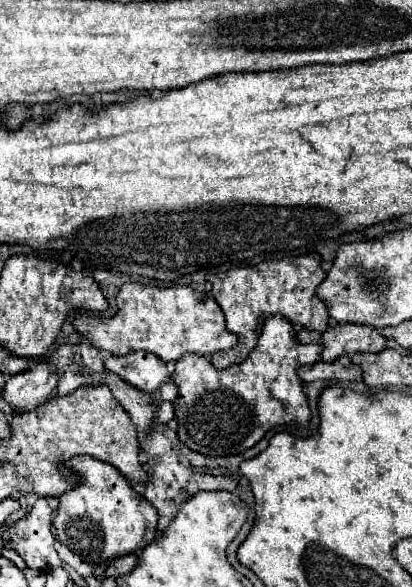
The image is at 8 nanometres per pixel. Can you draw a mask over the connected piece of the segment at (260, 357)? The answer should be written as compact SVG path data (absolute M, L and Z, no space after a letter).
M277 314L265 320L257 346L241 364L217 370L209 358L185 354L177 360L173 378L179 388L173 400L179 440L205 456L233 456L255 446L265 432L279 424L307 424L311 410L295 370L303 364L315 364L319 352L319 344L301 344L291 322Z

